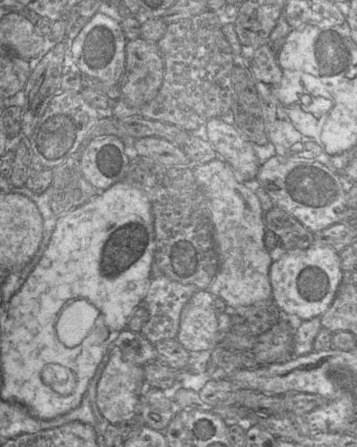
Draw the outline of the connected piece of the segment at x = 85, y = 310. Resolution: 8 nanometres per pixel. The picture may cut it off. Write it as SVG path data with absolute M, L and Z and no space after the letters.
M86 299L72 301L56 320L58 339L68 348L78 346L92 330L99 313Z

